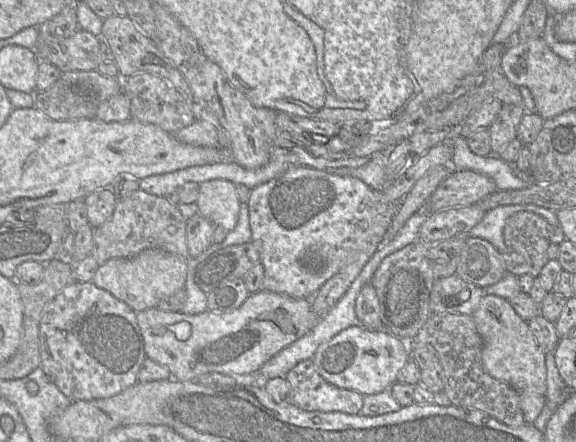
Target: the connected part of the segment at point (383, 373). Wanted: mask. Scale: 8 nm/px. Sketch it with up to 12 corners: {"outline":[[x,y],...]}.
{"outline":[[352,326],[312,362],[330,384],[363,396],[388,390],[408,343]]}

